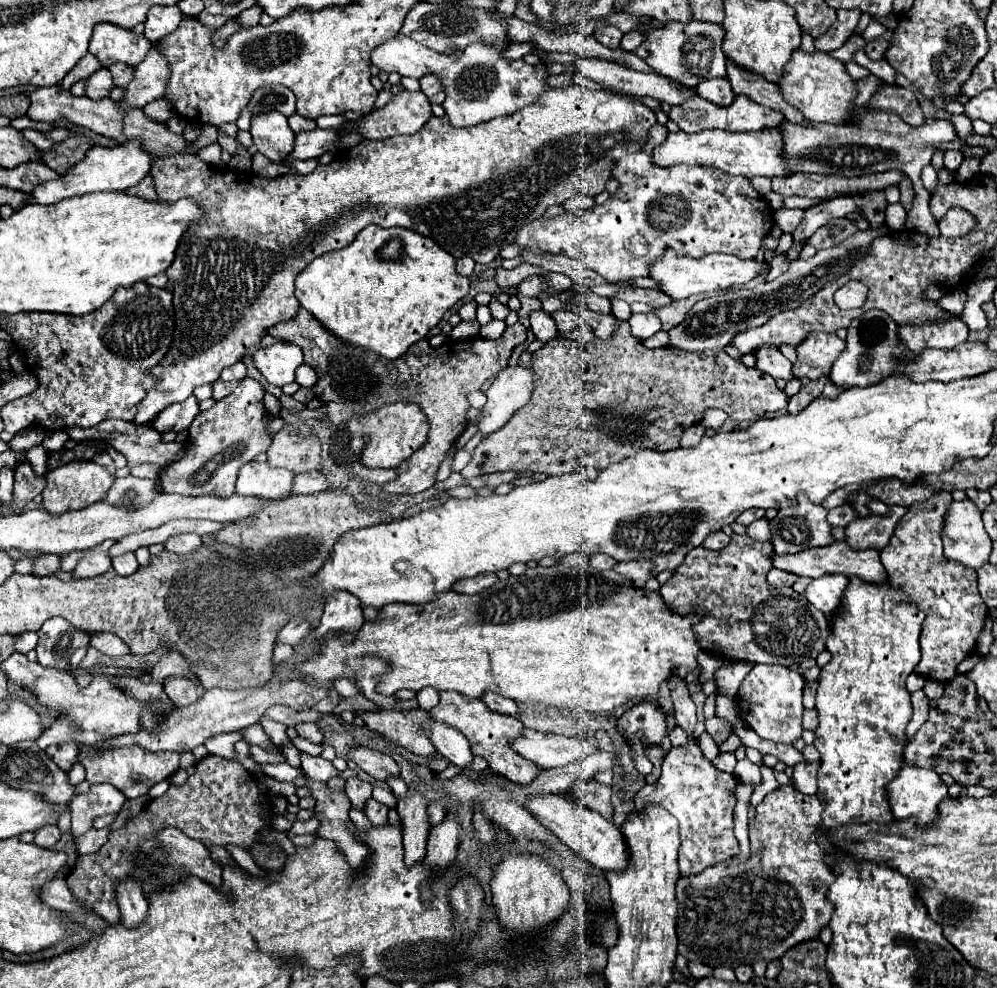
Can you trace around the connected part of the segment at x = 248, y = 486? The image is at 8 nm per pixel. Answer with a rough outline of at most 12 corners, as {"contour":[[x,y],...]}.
{"contour":[[267,462],[239,470],[237,494],[281,500],[293,472]]}

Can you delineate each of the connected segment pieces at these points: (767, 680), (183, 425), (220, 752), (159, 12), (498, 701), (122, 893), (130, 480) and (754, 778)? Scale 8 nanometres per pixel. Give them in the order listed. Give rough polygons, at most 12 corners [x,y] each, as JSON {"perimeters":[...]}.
{"perimeters":[[[755,664],[735,696],[761,738],[801,738],[797,670]],[[197,398],[173,404],[155,416],[159,434],[187,430],[199,414]],[[241,732],[209,738],[204,746],[209,754],[235,758],[235,742]],[[153,6],[145,36],[153,44],[171,34],[183,14],[177,6]],[[485,692],[481,700],[489,710],[515,716],[517,704],[495,692]],[[132,879],[119,882],[121,924],[137,928],[147,920],[149,902]],[[115,478],[105,500],[125,508],[149,504],[155,480]],[[747,758],[737,762],[735,776],[743,784],[761,784],[759,766]]]}

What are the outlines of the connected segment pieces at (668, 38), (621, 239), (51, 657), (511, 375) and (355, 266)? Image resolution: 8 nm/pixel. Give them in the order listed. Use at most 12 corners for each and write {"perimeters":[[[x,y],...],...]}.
{"perimeters":[[[723,26],[641,30],[635,50],[657,74],[695,88],[725,78]],[[617,162],[607,202],[563,208],[515,244],[609,282],[647,278],[667,248],[755,258],[775,226],[745,176]],[[63,618],[37,634],[37,662],[65,672],[89,634]],[[507,368],[485,392],[477,428],[489,436],[529,402],[533,374]],[[367,226],[295,296],[339,340],[395,360],[469,292],[455,258]]]}

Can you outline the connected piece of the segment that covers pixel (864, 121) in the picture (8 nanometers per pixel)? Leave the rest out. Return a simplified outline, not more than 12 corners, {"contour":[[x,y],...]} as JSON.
{"contour":[[949,120],[783,122],[797,172],[845,178],[901,170],[913,188],[957,140]]}

